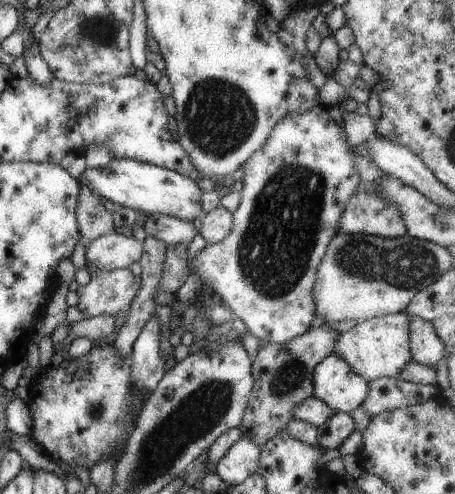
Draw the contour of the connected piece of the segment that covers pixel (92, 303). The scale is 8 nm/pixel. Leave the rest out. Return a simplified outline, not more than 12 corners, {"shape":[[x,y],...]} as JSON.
{"shape":[[87,266],[77,288],[82,316],[127,315],[142,284],[130,267]]}

